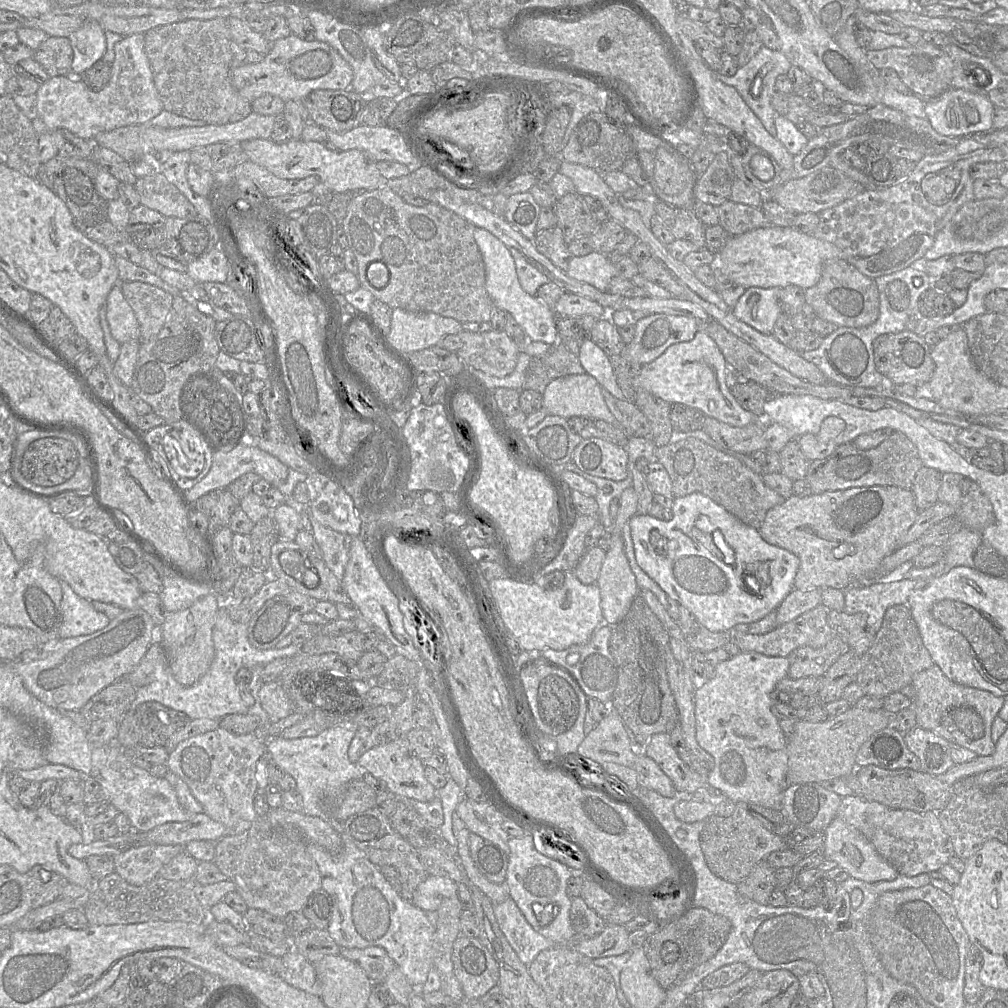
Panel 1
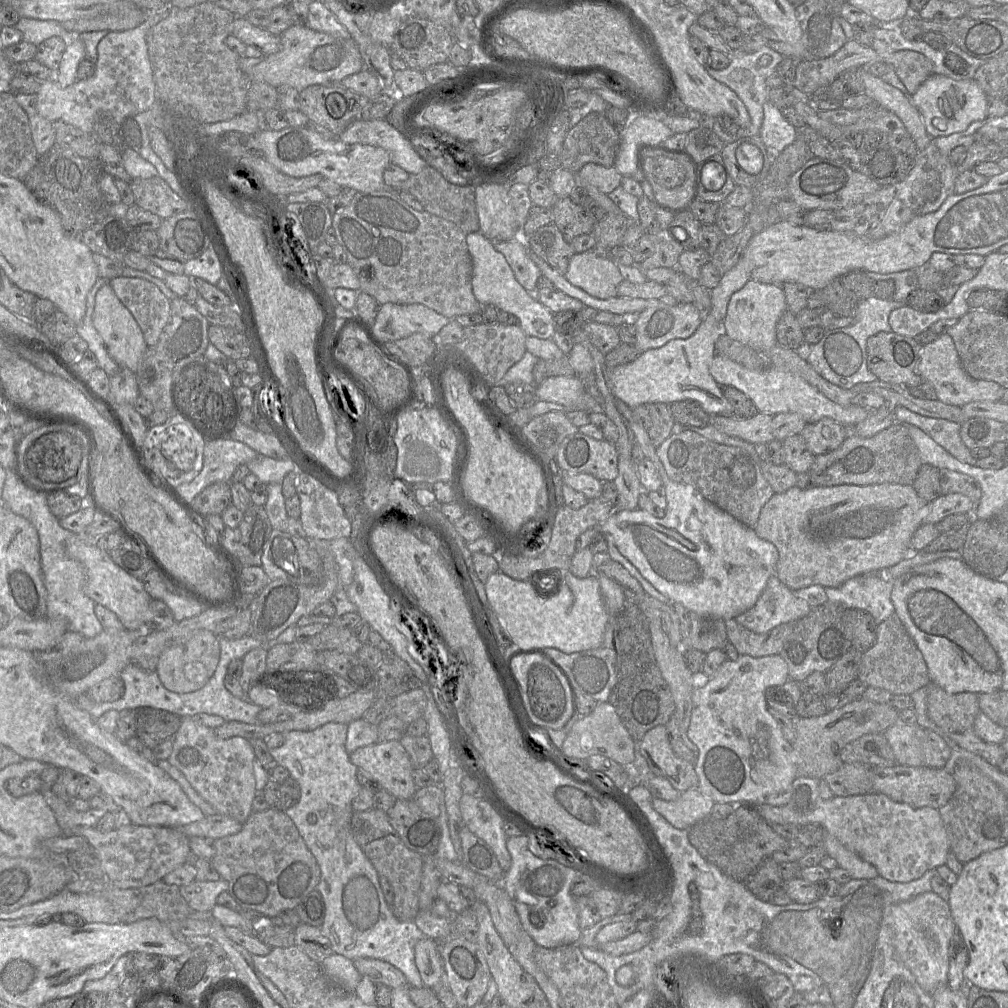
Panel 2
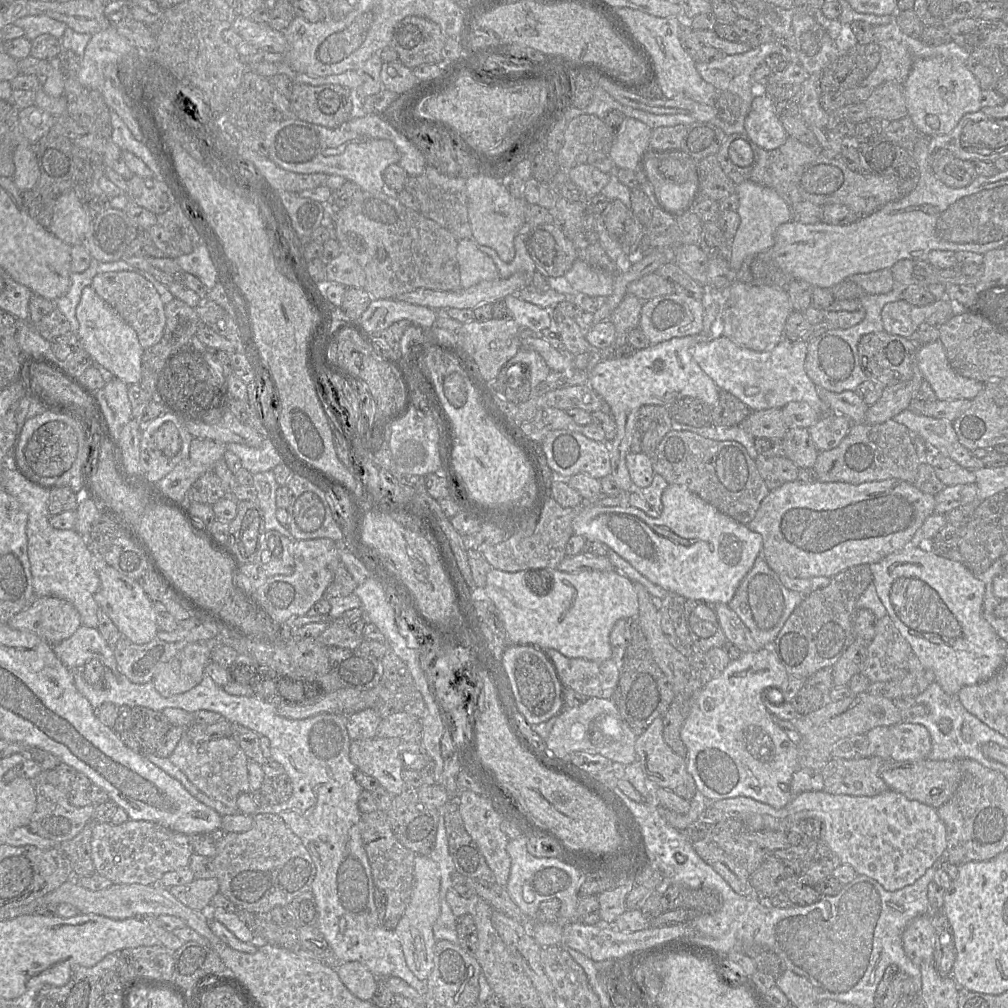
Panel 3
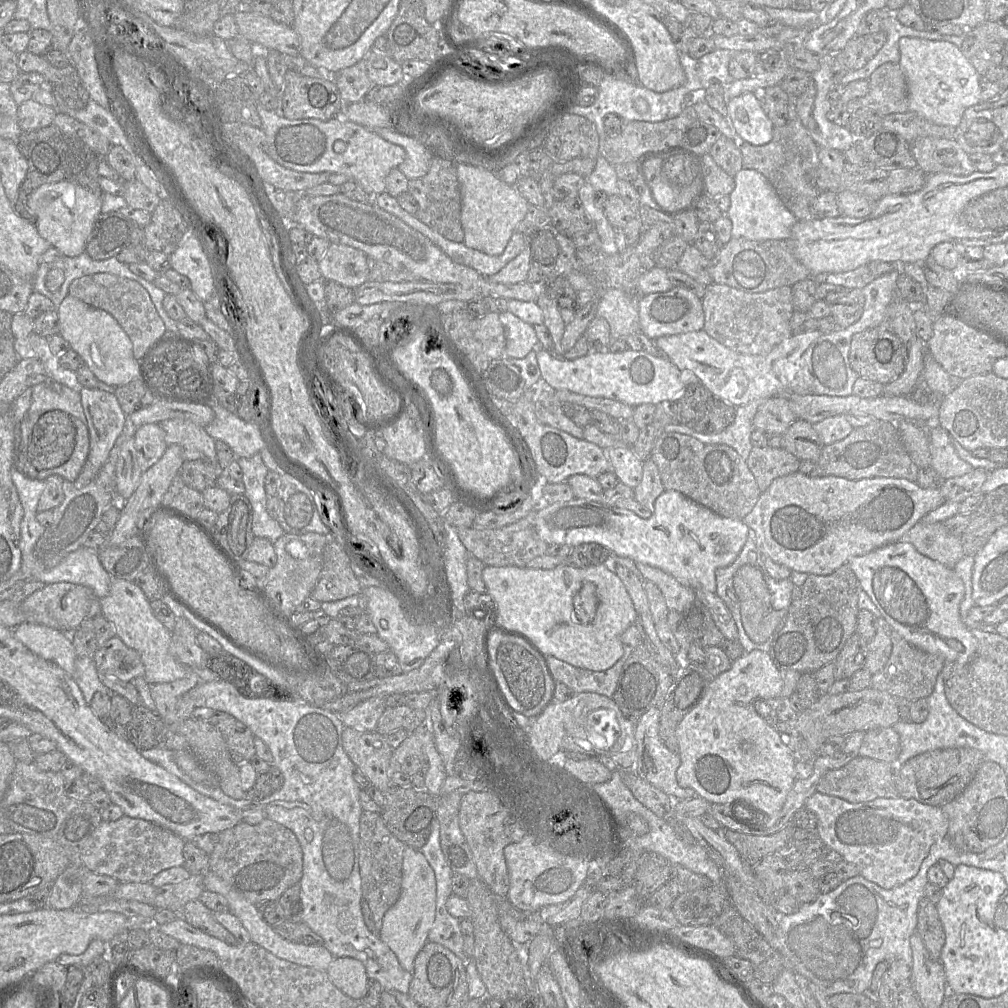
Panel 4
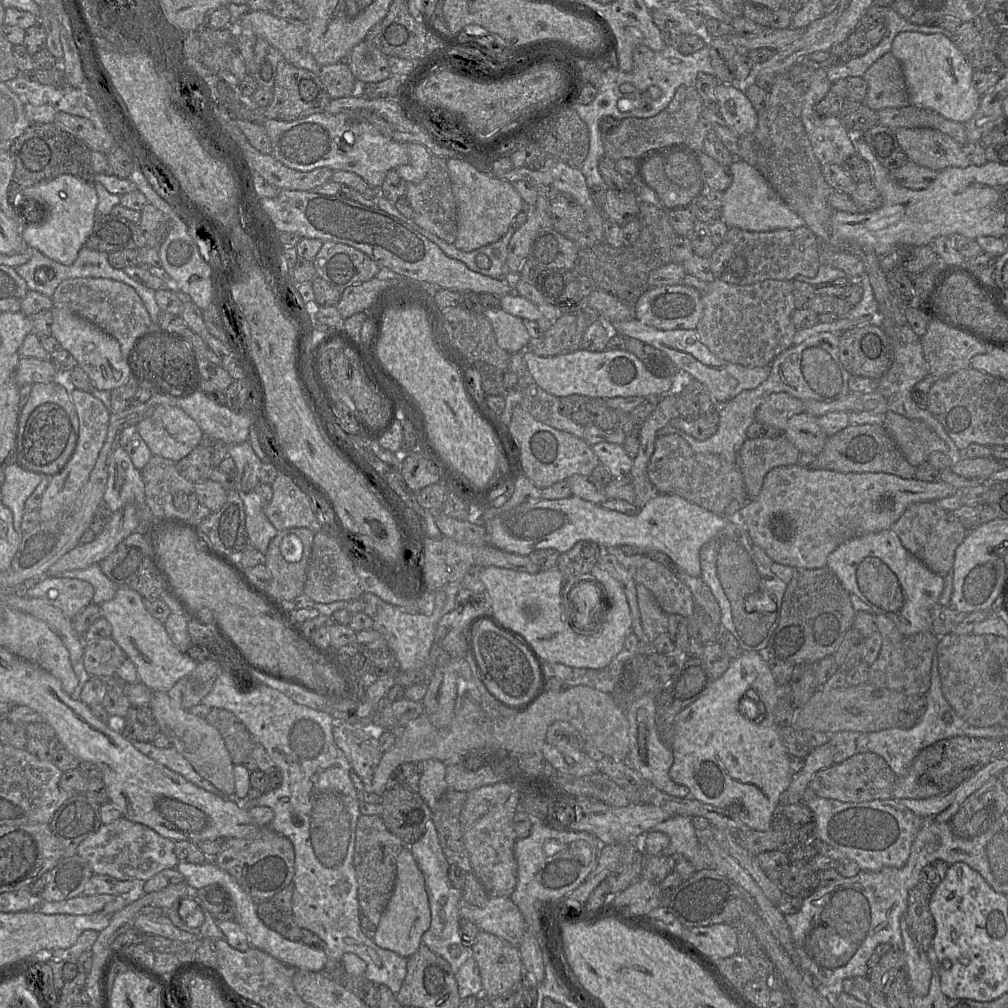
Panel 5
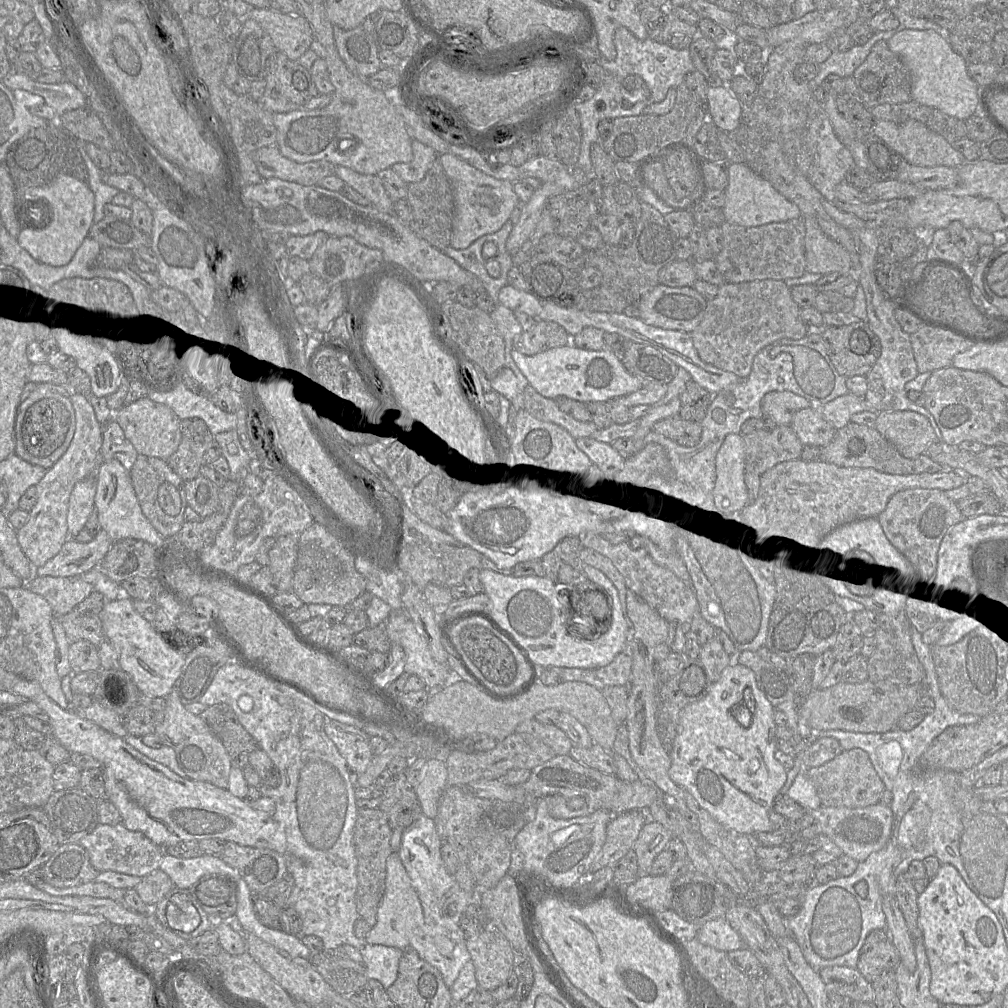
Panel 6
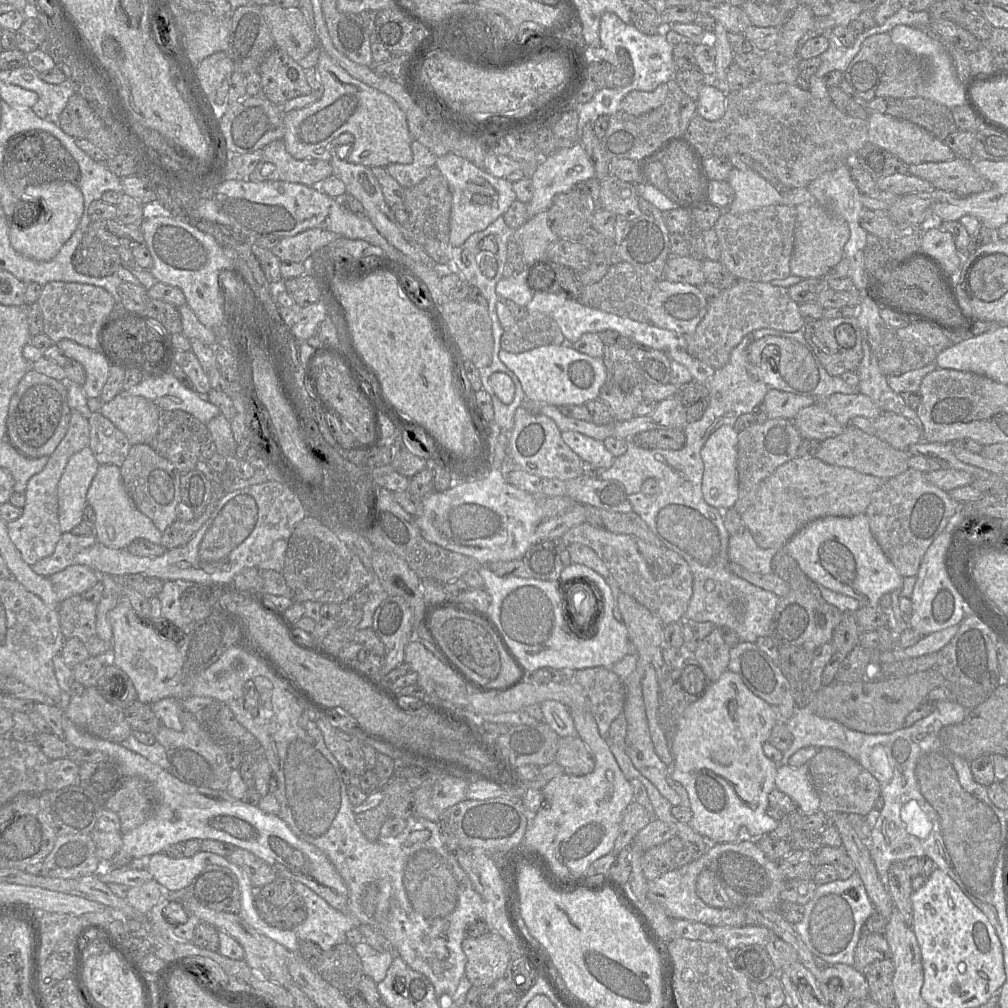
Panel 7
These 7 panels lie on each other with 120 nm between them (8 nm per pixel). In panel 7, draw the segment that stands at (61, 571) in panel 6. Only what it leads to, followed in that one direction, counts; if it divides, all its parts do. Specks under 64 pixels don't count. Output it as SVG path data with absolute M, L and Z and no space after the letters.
M64 532L58 541L52 555L41 559L32 567L33 571L41 576L51 575L64 570L66 567L75 564L75 556L83 549L98 542L94 535L77 536L70 532Z

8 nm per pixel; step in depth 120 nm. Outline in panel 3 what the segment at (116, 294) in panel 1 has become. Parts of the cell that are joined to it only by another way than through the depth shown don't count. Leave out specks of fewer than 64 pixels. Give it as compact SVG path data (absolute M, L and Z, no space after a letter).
M86 286L83 289L76 307L76 318L79 322L77 336L80 345L93 359L94 365L104 367L115 378L127 385L140 383L144 349L137 333L113 307L95 292L92 286Z

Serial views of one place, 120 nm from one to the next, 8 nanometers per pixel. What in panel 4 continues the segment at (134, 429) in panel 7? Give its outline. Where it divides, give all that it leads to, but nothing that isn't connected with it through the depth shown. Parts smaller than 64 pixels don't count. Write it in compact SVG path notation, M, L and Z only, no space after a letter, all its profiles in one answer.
M169 419L159 423L165 432L167 445L177 444L183 448L184 461L203 460L218 465L216 440L192 421Z

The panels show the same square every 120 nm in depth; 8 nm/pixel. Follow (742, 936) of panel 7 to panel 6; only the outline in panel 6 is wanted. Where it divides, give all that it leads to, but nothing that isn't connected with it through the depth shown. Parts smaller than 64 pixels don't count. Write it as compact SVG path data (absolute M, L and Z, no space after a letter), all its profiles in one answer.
M724 918L714 919L703 924L699 928L696 939L703 945L726 953L744 947L740 935Z

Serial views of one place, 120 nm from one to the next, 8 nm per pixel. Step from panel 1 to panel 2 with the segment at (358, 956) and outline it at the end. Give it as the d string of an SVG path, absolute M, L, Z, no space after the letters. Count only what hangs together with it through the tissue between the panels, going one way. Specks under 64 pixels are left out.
M358 958L353 961L360 974L368 976L373 983L381 983L392 989L408 985L404 974L388 962L373 958Z

